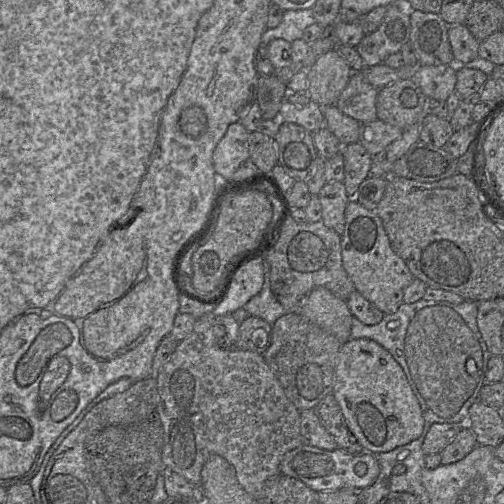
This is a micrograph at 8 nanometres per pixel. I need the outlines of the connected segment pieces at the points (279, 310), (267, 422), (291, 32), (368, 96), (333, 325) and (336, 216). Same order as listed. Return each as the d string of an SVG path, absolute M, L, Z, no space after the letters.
M263 259L263 270L264 282L261 291L253 296L242 308L249 315L259 317L272 325L287 311L271 291L270 267L265 259Z
M212 311L212 314L205 314L196 318L192 332L178 343L174 353L163 365L156 378L158 403L155 412L158 414L163 428L162 463L164 467L181 475L191 484L201 487L202 468L211 455L217 454L225 458L234 467L240 486L254 498L259 498L265 482L280 474L279 468L283 456L301 445L300 411L286 397L283 388L266 364L262 354L238 348L223 349L217 344L214 336L214 318L216 317L218 316L214 316Z
M312 9L283 11L283 18L276 28L267 28L262 37L261 45L268 46L276 39L283 39L292 43L302 39L305 28L314 24Z
M353 72L335 102L344 115L364 124L377 120L376 100L379 89L365 80L361 72Z
M324 287L314 288L305 296L300 314L333 334L341 343L351 339L353 315L346 301Z
M327 182L318 194L321 203L321 221L337 234L342 235L345 226L345 210L350 200L343 182Z

